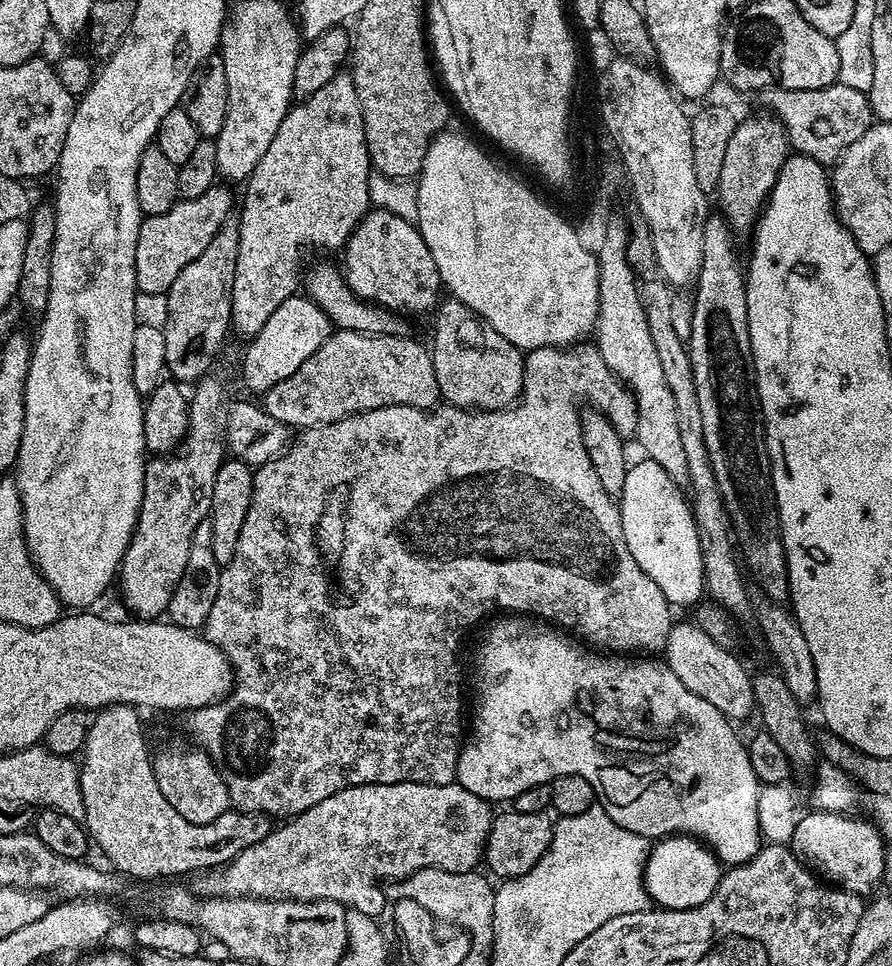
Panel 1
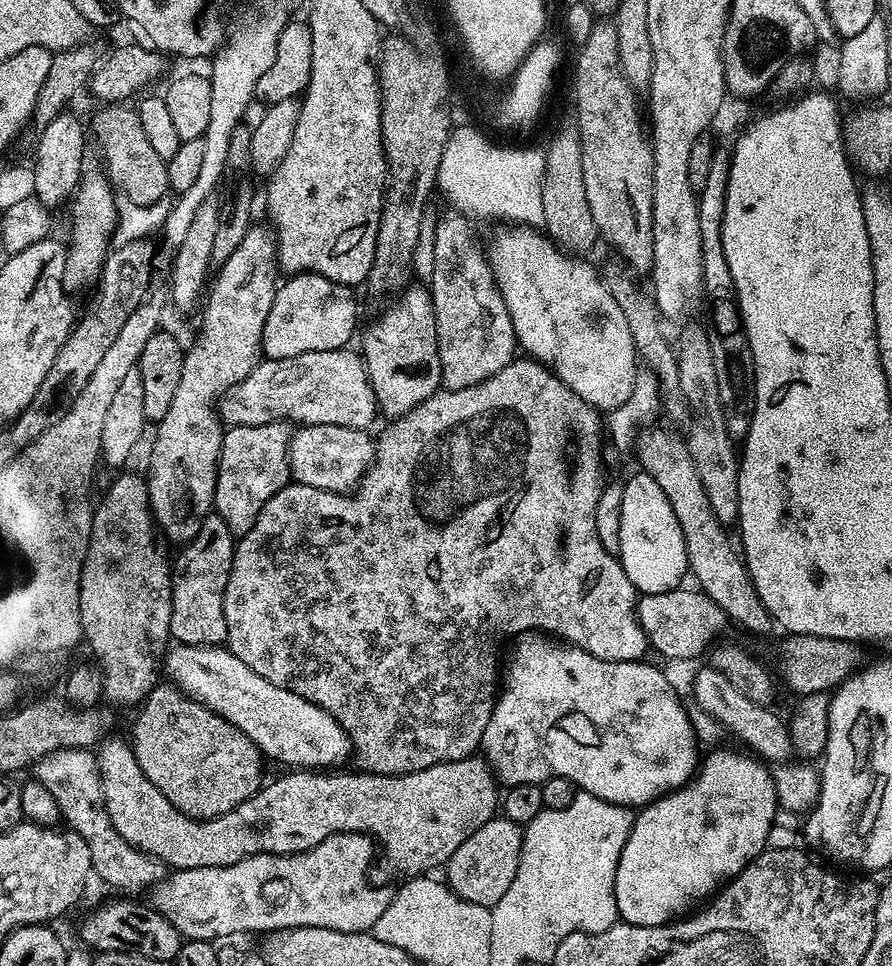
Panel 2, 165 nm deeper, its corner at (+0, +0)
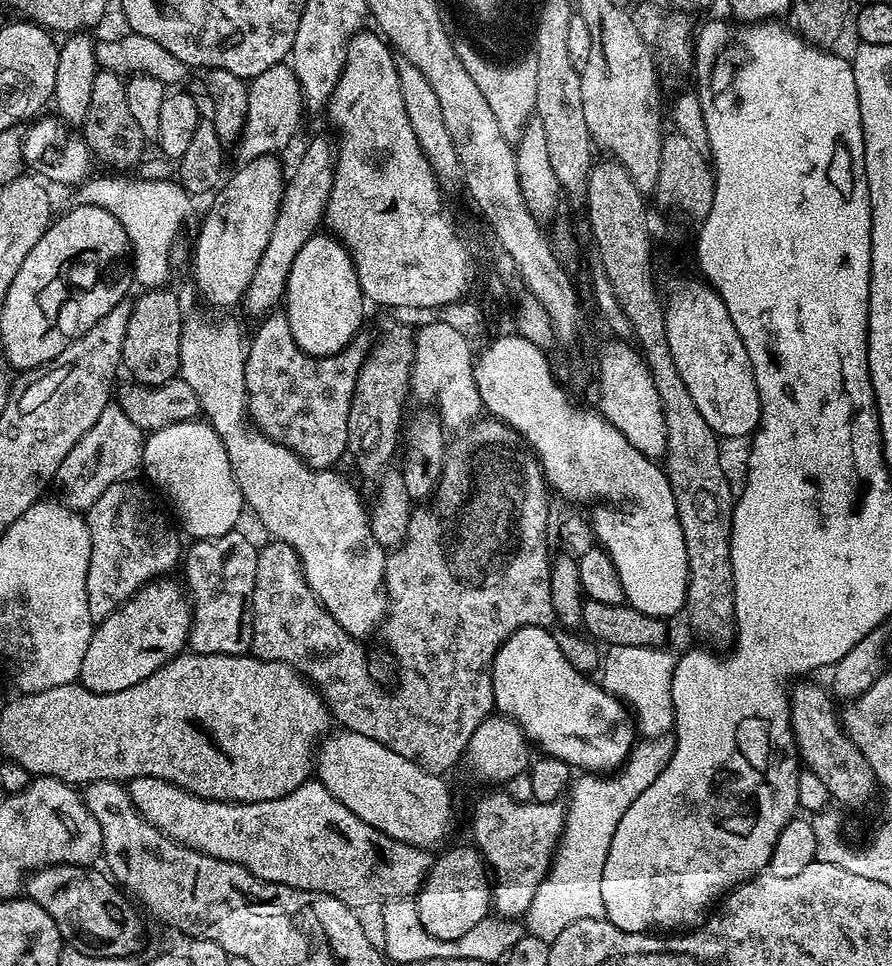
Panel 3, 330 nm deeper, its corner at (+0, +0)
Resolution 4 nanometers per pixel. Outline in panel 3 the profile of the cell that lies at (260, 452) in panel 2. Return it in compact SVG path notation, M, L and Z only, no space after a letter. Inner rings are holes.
M269 311L257 324L260 325L247 341L244 354L244 381L251 423L274 442L286 446L311 468L335 469L336 463L345 459L348 450L350 402L354 394L356 375L374 343L373 337L367 336L367 331L361 330L340 352L329 356L311 356L301 350L298 342L294 342L287 312Z

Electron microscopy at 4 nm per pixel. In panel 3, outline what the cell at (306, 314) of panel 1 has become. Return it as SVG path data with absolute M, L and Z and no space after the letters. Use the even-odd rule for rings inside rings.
M314 235L304 243L302 250L298 250L298 254L294 254L294 266L290 266L282 308L288 313L294 342L298 342L301 350L311 356L329 356L340 352L365 327L366 301L356 267L335 236Z

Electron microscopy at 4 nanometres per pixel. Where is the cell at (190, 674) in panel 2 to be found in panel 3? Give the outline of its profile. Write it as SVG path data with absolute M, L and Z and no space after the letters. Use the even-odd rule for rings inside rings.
M347 730L333 731L331 735L319 745L314 761L314 772L320 783L326 786L326 790L330 790L330 794L334 794L334 798L338 798L338 802L342 802L342 806L346 806L346 810L358 814L358 818L362 818L362 822L374 826L378 831L384 832L390 838L394 838L398 842L406 842L407 844L413 844L416 848L432 850L435 849L435 844L440 844L447 838L448 831L452 828L452 792L448 789L447 782L444 781L447 779L445 779L443 775L435 772L422 770L414 762L402 758L402 754L394 754L394 750L382 746L382 742L374 742L374 738L366 738L366 734L358 734L357 732L350 732Z

